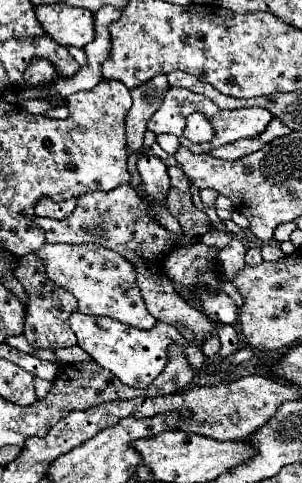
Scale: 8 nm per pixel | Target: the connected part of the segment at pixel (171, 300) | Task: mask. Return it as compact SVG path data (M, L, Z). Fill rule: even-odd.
M118 186L116 190L110 192L102 192L100 198L90 198L90 194L82 194L78 198L76 210L62 220L54 220L54 218L36 218L36 222L32 222L32 226L40 226L40 230L44 230L44 238L46 242L52 244L86 244L86 242L94 242L100 244L108 250L116 250L116 254L128 258L128 262L132 262L132 266L136 266L136 284L140 286L140 294L144 298L146 310L160 322L172 324L180 330L180 334L194 346L202 348L204 340L212 334L214 324L204 318L204 314L200 314L198 310L194 310L192 306L188 306L178 294L174 294L172 282L168 280L163 267L162 260L178 246L188 242L198 242L200 238L196 236L178 236L170 230L166 230L164 226L160 226L150 214L144 214L144 198L140 198L140 194L130 186ZM96 222L104 222L104 234L92 234L92 226L96 226Z

